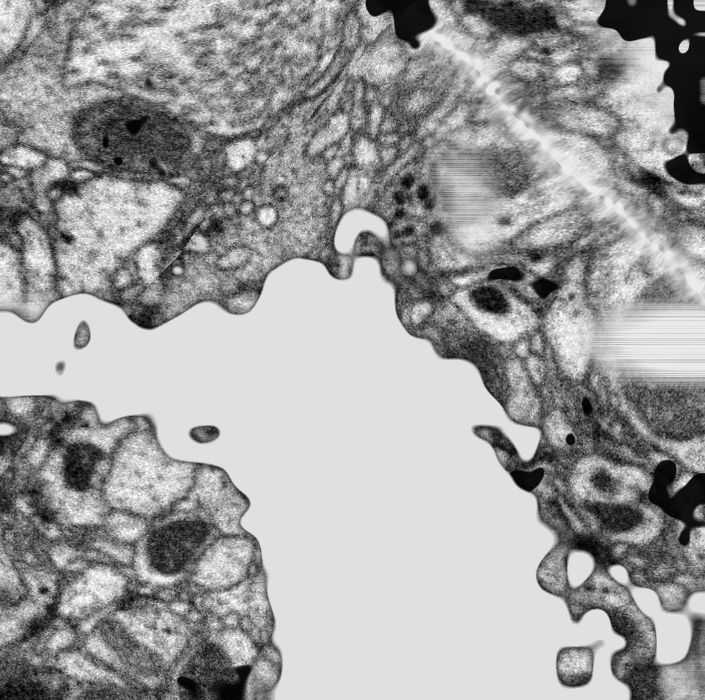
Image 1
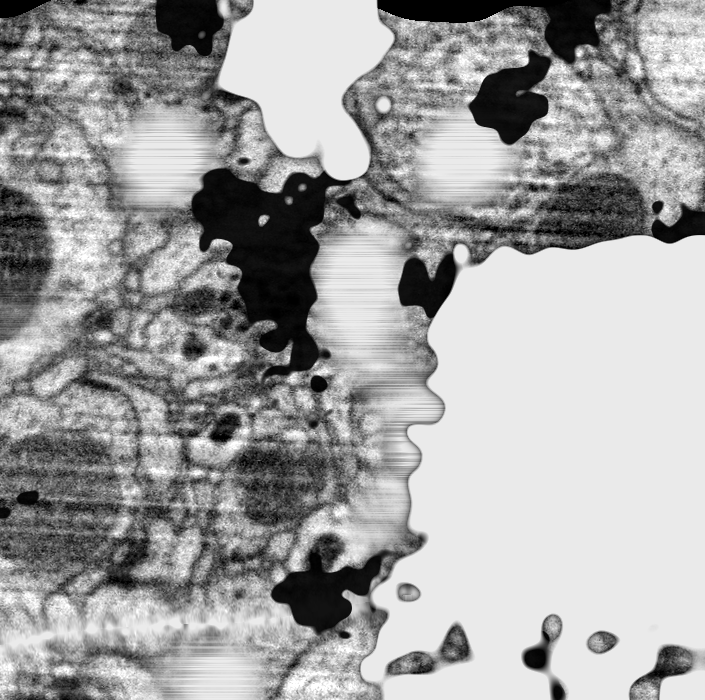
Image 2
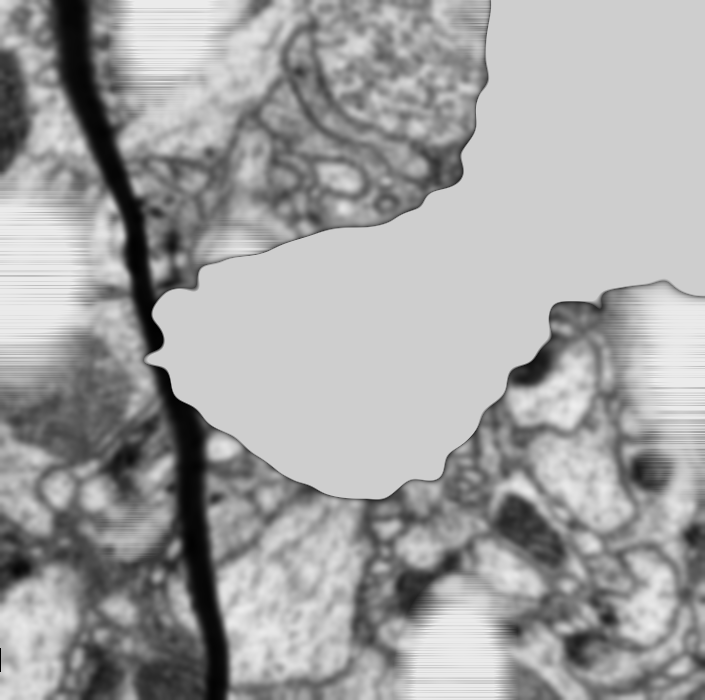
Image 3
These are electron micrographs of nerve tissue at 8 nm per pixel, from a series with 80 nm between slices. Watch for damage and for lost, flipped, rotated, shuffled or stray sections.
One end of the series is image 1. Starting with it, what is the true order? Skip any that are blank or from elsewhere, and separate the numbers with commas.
1, 2, 3

